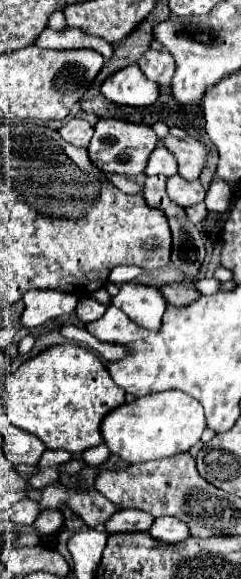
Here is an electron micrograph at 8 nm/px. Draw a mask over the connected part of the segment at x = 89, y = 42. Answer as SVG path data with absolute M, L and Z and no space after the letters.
M49 27L43 29L43 33L37 35L35 45L43 49L95 49L105 59L113 55L113 45L109 45L105 39L85 35L83 31L69 27L65 27L63 31L53 31Z

